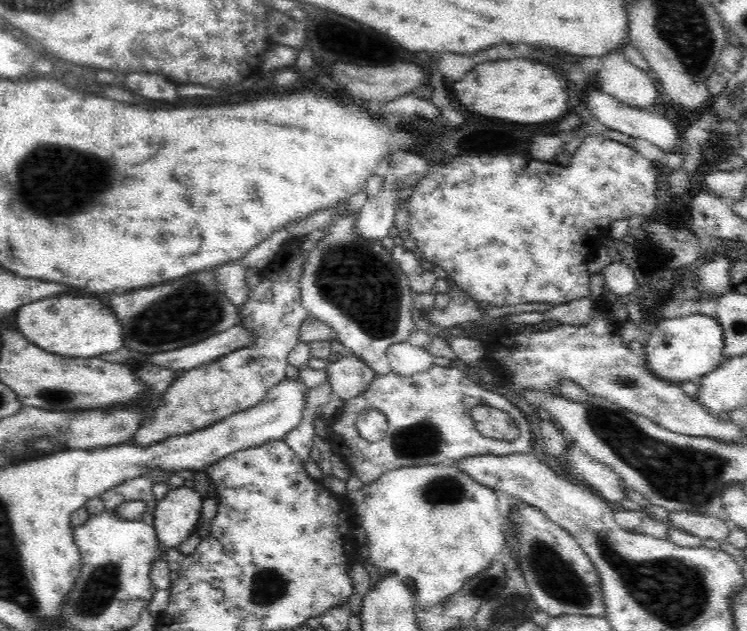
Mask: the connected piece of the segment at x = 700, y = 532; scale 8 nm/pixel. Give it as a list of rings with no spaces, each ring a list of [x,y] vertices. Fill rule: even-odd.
[[[671,512],[670,523],[674,527],[701,539],[724,541],[731,532],[729,520],[718,519],[703,513]]]

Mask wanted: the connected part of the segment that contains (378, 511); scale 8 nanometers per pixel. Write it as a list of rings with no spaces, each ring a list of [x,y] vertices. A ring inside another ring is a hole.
[[[456,462],[388,471],[361,490],[348,491],[345,500],[350,504],[355,521],[366,531],[367,556],[374,576],[401,580],[426,609],[437,607],[460,592],[466,580],[485,571],[501,556],[505,544],[506,519],[499,512],[496,492],[459,470]]]

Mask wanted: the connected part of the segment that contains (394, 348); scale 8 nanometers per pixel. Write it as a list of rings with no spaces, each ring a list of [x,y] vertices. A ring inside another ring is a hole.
[[[408,341],[396,342],[387,350],[387,357],[396,374],[412,376],[424,372],[434,365],[435,356],[425,347],[414,346]]]

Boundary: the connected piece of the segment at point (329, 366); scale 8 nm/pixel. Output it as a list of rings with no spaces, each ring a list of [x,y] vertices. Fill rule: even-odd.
[[[346,352],[344,357],[334,362],[312,356],[300,369],[305,367],[313,368],[319,373],[325,370],[331,392],[344,402],[360,396],[360,393],[364,392],[376,378],[375,372],[368,364]]]

